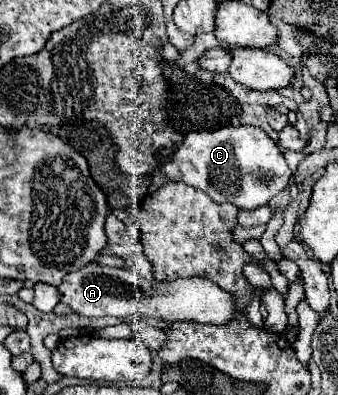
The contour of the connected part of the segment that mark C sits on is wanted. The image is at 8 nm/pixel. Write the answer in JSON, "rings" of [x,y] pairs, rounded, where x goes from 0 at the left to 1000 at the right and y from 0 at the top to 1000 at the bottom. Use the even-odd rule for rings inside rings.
{"rings":[[[657,322],[639,332],[562,332],[538,362],[538,372],[521,382],[521,403],[473,418],[473,433],[503,458],[538,458],[598,489],[609,489],[633,514],[686,514],[704,529],[763,529],[769,519],[787,519],[828,478],[852,468],[852,453],[864,433],[852,428],[834,387],[822,382],[822,367],[769,327],[769,322]],[[805,438],[799,458],[781,458],[769,443]]]}

